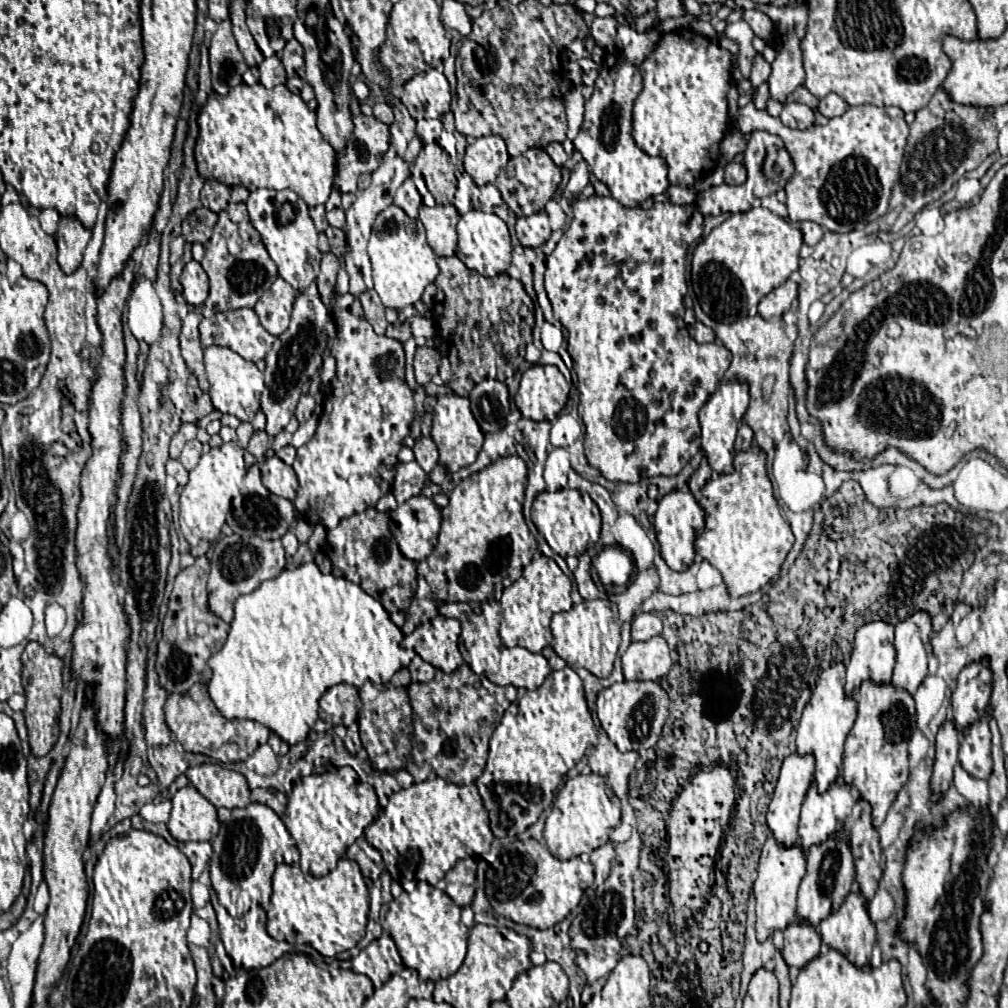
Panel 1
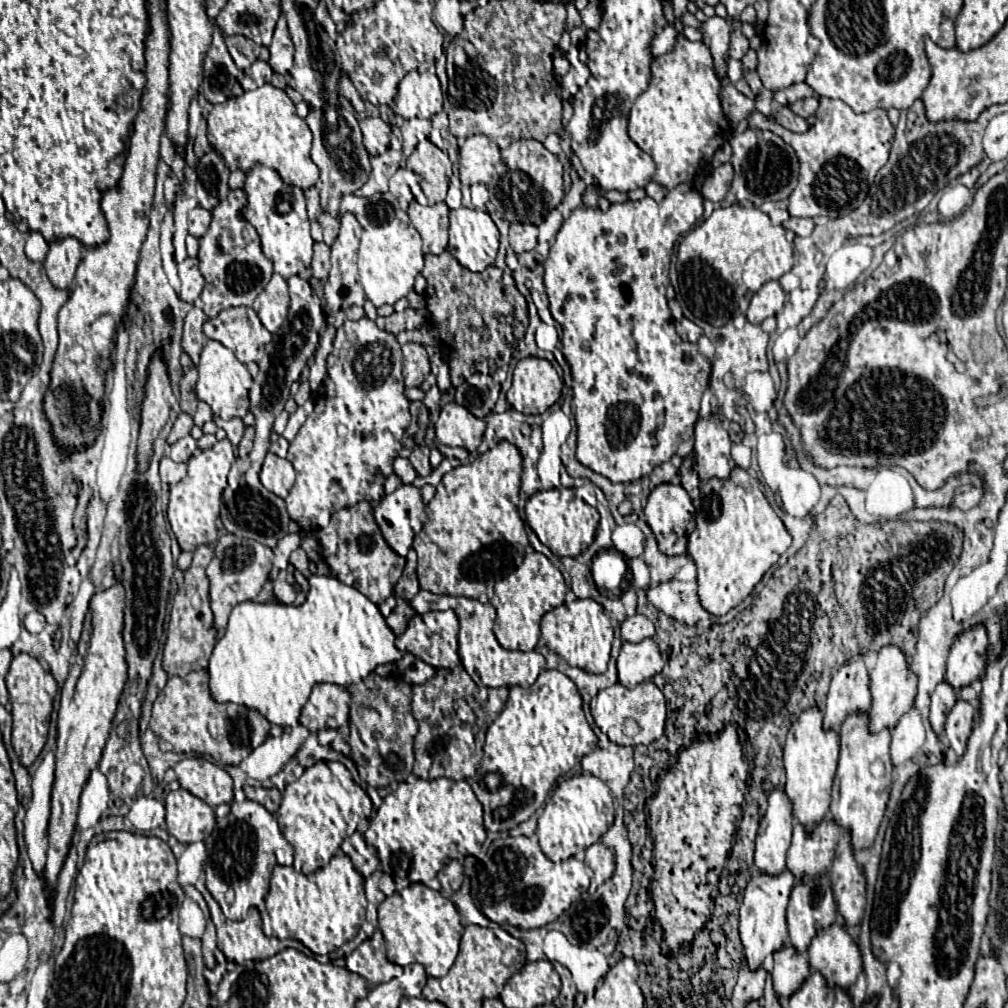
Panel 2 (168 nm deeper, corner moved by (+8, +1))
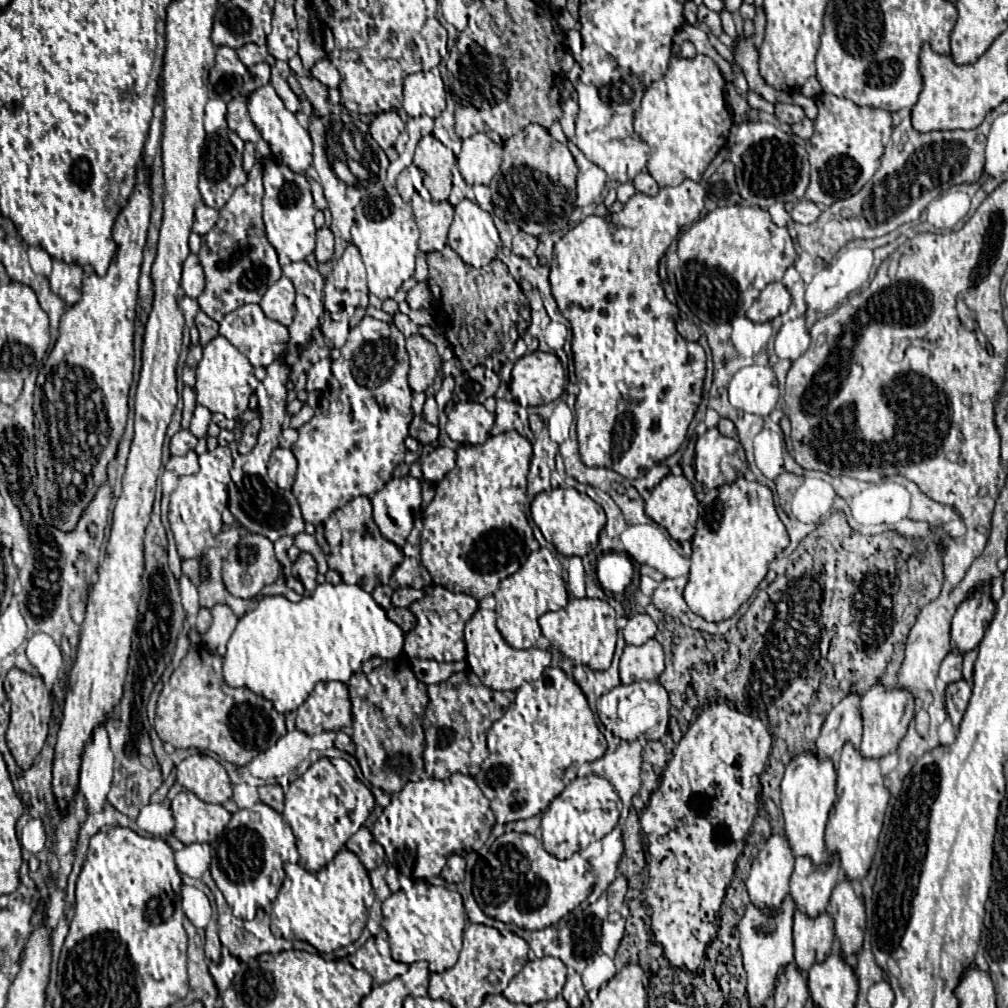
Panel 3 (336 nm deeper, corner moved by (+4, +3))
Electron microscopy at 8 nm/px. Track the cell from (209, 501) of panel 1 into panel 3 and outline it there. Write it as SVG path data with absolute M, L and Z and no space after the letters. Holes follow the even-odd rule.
M218 446L200 456L200 470L192 476L180 476L178 488L170 496L168 520L176 540L176 548L182 560L198 558L206 548L214 546L216 534L222 530L222 512L228 506L228 482L230 482L232 454L230 448Z

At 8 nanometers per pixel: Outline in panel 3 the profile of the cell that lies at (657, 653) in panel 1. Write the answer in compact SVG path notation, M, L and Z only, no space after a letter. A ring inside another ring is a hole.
M652 638L642 646L628 644L620 658L620 680L632 684L638 680L656 680L664 672L662 646Z

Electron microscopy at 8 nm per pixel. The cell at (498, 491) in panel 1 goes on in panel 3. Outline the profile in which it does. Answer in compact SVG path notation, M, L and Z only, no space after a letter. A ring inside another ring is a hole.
M516 430L498 434L498 436L490 436L484 444L476 444L476 446L462 444L462 446L458 446L458 450L456 450L456 466L436 484L436 496L434 496L434 500L428 504L428 508L422 514L422 520L424 520L424 530L420 534L420 538L422 538L422 564L428 568L434 584L442 584L444 588L450 588L450 592L464 592L468 596L474 596L476 600L482 600L482 598L494 594L496 588L498 588L498 582L502 578L514 574L526 562L530 552L538 550L538 542L536 542L536 538L532 534L532 528L530 528L526 512L524 512L524 504L526 504L526 476L528 476L530 460L532 460L532 444L524 436L520 436Z

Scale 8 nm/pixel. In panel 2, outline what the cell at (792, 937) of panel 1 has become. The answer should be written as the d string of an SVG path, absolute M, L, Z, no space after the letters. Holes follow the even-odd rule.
M790 946L774 952L772 978L774 978L774 990L780 998L788 998L794 990L798 990L806 974L810 974L810 964L806 954L800 954Z

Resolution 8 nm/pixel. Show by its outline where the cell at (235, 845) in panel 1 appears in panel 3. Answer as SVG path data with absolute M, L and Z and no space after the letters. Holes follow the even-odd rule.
M262 802L254 804L250 810L238 810L236 814L232 814L226 830L212 846L212 878L226 896L226 902L232 908L234 916L242 920L252 920L258 908L270 908L286 878L282 866L299 861L292 828L284 822L282 814Z

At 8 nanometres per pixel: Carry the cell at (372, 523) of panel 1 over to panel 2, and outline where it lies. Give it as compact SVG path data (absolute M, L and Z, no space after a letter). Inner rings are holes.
M358 502L352 508L336 512L323 538L329 538L322 546L322 554L323 558L328 558L331 576L337 576L344 584L358 588L366 598L370 598L378 606L394 594L394 586L402 576L406 560L394 554L394 550L390 550L390 546L386 544L378 524L374 522L372 506L368 502Z

